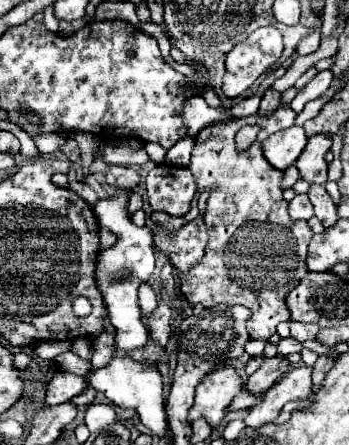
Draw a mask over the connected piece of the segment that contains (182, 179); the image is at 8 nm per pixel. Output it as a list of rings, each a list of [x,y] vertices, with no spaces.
[[[158,165],[146,175],[148,201],[154,211],[164,211],[182,217],[190,211],[190,201],[196,193],[192,173],[184,167]]]

